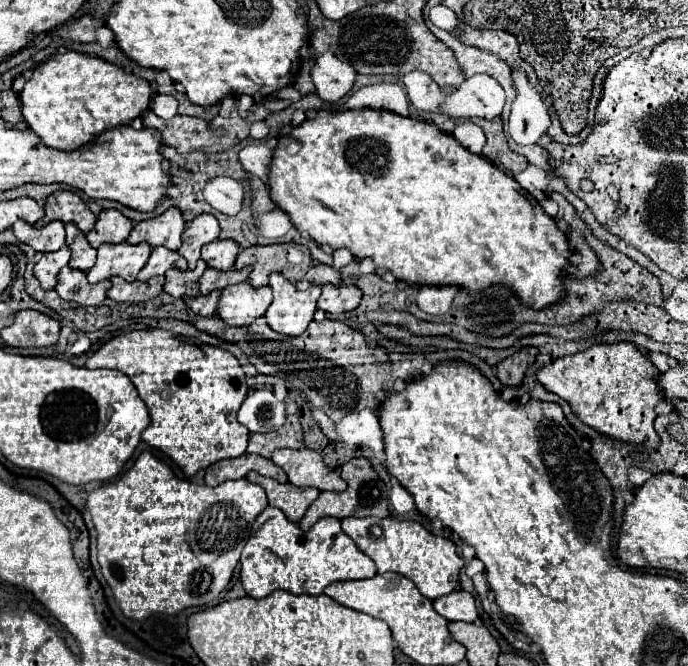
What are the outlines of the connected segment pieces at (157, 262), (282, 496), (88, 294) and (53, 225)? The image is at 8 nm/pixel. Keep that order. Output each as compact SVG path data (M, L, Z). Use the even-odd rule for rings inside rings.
M154 248L152 254L150 254L150 260L148 264L140 270L138 274L138 280L148 280L156 274L164 274L166 270L170 268L180 268L180 270L186 270L188 264L186 264L186 258L180 256L176 250L168 250L168 248Z
M250 472L246 476L250 482L256 482L260 484L266 494L268 494L268 502L270 506L276 506L276 508L282 508L282 512L294 522L298 524L302 520L302 516L306 514L308 506L316 500L316 496L320 494L318 488L300 488L300 486L294 486L290 482L286 484L280 484L276 482L274 478L264 478L260 476L258 472Z
M70 266L58 272L56 292L64 300L72 300L80 306L100 306L110 288L110 280L100 280L98 284L90 284L86 280L86 272L72 270Z
M18 220L12 226L12 230L20 242L26 242L38 252L54 252L64 246L64 224L58 220L48 222L42 228L36 228L32 224L26 224L24 220Z

